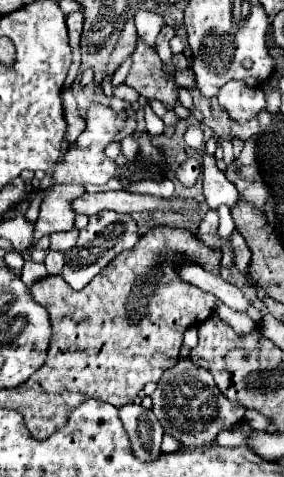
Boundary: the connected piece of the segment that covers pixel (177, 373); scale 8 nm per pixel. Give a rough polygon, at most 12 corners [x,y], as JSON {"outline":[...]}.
{"outline":[[180,359],[150,395],[164,433],[200,435],[244,419],[210,371]]}

